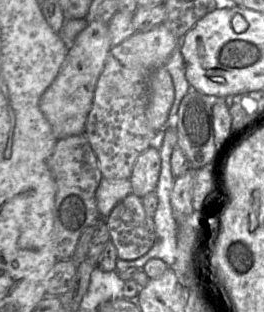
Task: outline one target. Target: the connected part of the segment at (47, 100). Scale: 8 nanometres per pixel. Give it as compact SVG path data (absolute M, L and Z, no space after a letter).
M93 20L78 34L75 42L68 49L57 77L39 100L40 110L50 123L57 140L85 133L96 84L111 48L108 24Z

